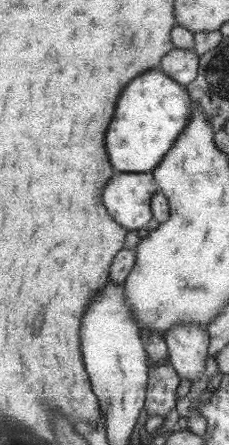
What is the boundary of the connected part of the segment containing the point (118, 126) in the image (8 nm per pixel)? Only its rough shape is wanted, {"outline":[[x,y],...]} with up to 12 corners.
{"outline":[[162,70],[134,78],[107,134],[115,172],[158,168],[193,119]]}

